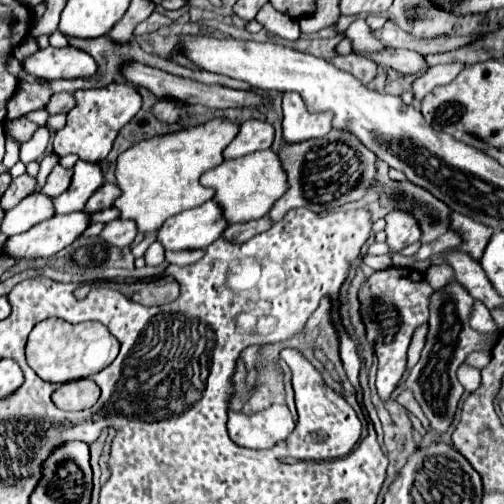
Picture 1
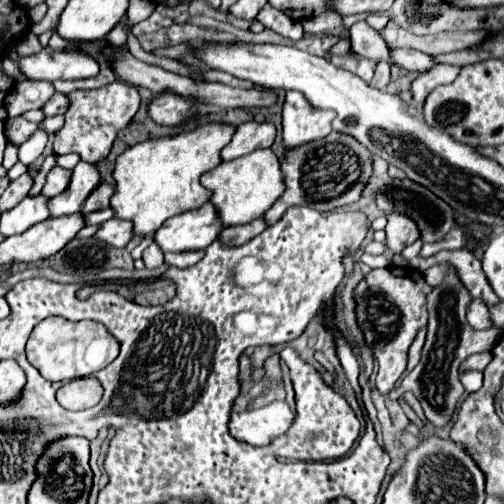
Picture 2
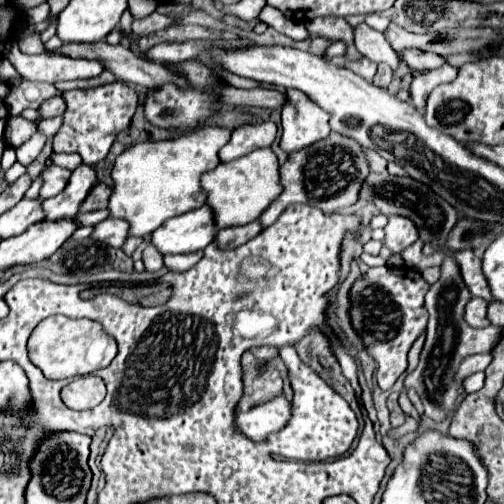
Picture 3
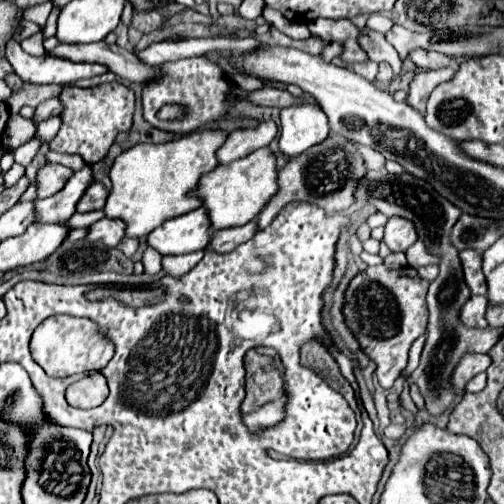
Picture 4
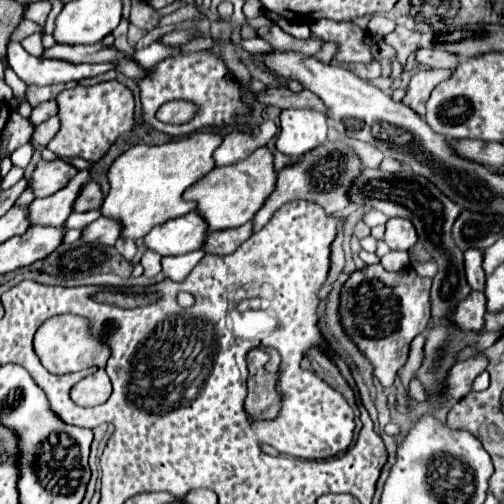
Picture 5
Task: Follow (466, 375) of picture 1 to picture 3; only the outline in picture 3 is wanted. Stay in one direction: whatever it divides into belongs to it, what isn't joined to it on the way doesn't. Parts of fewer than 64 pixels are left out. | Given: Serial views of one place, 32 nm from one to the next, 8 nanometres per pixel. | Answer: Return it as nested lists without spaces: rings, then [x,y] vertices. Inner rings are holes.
[[[474,372],[474,374],[466,376],[462,384],[464,384],[464,390],[466,390],[466,392],[476,392],[476,390],[480,390],[480,388],[484,386],[484,372]]]

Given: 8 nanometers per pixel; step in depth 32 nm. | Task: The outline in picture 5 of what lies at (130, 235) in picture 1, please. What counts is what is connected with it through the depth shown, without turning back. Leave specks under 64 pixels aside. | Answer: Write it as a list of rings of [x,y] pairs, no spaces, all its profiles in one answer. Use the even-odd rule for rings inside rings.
[[[102,216],[102,218],[98,218],[96,222],[92,222],[90,226],[84,228],[82,240],[114,246],[116,240],[120,238],[120,234],[122,234],[122,224],[116,222],[116,220],[110,220],[110,218]]]

